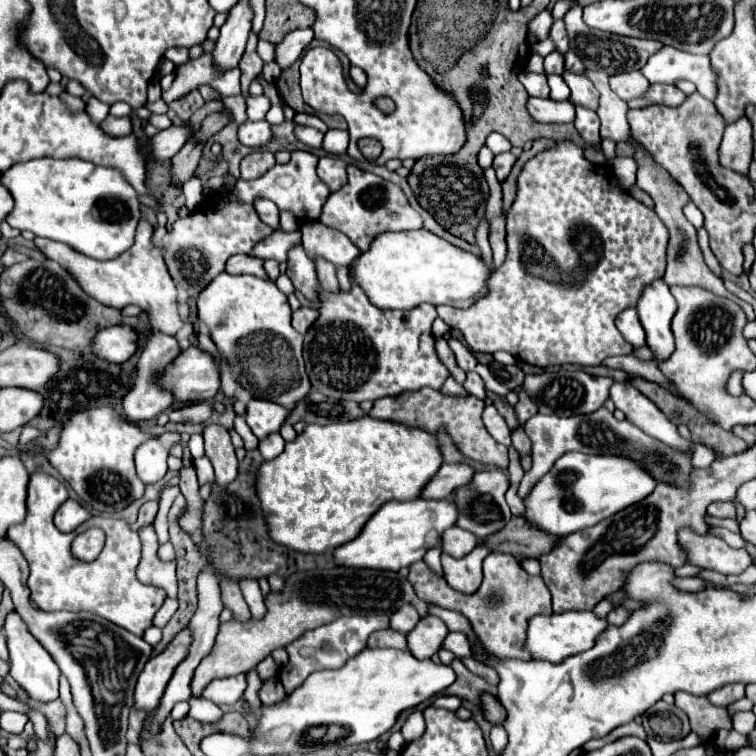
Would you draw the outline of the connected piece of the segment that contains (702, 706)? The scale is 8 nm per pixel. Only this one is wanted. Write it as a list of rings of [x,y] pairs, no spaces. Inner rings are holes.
[[[675,693],[675,705],[683,709],[691,721],[691,729],[703,739],[711,737],[717,729],[731,729],[727,709],[709,705],[707,697],[693,697],[689,693]]]

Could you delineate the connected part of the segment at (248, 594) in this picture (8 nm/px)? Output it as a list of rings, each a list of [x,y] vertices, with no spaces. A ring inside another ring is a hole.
[[[245,581],[245,585],[241,585],[241,591],[243,591],[243,597],[245,597],[245,603],[251,609],[251,617],[263,619],[265,617],[265,601],[263,601],[259,583],[257,581]]]

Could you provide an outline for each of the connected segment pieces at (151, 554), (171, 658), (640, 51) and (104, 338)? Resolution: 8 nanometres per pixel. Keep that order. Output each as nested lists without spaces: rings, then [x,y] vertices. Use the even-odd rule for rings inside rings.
[[[143,525],[139,529],[139,537],[143,543],[141,563],[137,567],[137,579],[147,585],[155,585],[165,589],[167,597],[177,597],[177,577],[175,577],[175,561],[163,561],[157,555],[157,535],[151,525]]]
[[[187,629],[177,633],[177,637],[167,645],[167,649],[155,657],[151,657],[145,663],[145,669],[141,671],[137,685],[135,685],[135,709],[151,713],[165,691],[165,685],[169,677],[173,675],[173,669],[179,661],[185,659],[187,647],[189,647],[191,635]]]
[[[573,3],[569,7],[569,11],[563,17],[565,21],[565,29],[571,41],[571,51],[583,61],[583,65],[587,69],[593,71],[605,71],[607,75],[615,75],[615,73],[625,73],[625,71],[639,71],[645,61],[657,51],[661,49],[659,41],[653,39],[635,39],[635,37],[623,37],[623,35],[615,35],[615,33],[605,33],[605,31],[597,31],[591,29],[583,23],[581,19],[581,5]]]
[[[113,325],[101,329],[91,339],[91,353],[109,361],[109,363],[123,363],[137,351],[137,333],[133,327],[127,325]]]

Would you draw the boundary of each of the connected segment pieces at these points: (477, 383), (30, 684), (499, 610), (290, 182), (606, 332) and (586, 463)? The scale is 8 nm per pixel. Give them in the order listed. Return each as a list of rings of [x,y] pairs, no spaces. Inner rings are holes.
[[[469,371],[469,373],[467,373],[467,379],[465,379],[463,385],[465,385],[467,393],[477,395],[477,397],[481,397],[481,399],[487,397],[487,393],[485,393],[485,385],[483,385],[483,379],[481,379],[475,371]]]
[[[15,611],[7,617],[3,633],[7,637],[7,647],[9,647],[9,661],[11,661],[9,675],[27,691],[31,699],[41,701],[41,703],[49,703],[57,699],[59,697],[59,675],[61,675],[59,665],[49,655],[49,651],[45,651],[45,647],[25,629],[25,623],[21,621],[21,617],[17,617]]]
[[[489,553],[483,559],[483,583],[473,595],[453,591],[445,579],[433,575],[423,561],[417,561],[409,567],[409,581],[423,601],[435,603],[439,607],[457,611],[471,621],[475,635],[481,639],[485,649],[497,657],[517,657],[531,659],[529,653],[523,653],[521,641],[525,639],[525,621],[537,613],[549,615],[551,611],[551,593],[543,585],[539,575],[529,575],[523,571],[513,555]]]
[[[291,151],[289,163],[285,163],[285,165],[277,163],[263,177],[259,177],[255,181],[239,179],[231,191],[225,191],[225,195],[241,197],[243,201],[249,201],[249,203],[253,203],[255,197],[267,197],[279,207],[279,211],[291,211],[299,221],[315,221],[315,219],[319,219],[321,207],[331,193],[327,189],[327,185],[315,173],[317,161],[319,161],[319,157],[311,151]]]
[[[555,141],[555,147],[537,153],[533,159],[529,159],[523,165],[521,175],[517,177],[517,197],[515,203],[511,205],[509,213],[507,213],[507,259],[505,263],[495,269],[495,273],[489,277],[487,281],[487,295],[481,297],[479,301],[475,301],[471,307],[467,309],[457,309],[457,307],[449,307],[449,305],[439,305],[437,307],[437,315],[453,329],[459,329],[467,341],[467,345],[473,351],[483,351],[483,353],[495,353],[495,351],[507,351],[511,353],[515,359],[525,361],[529,365],[537,365],[537,367],[547,367],[547,365],[563,365],[563,363],[575,363],[575,365],[599,365],[605,357],[613,357],[613,355],[629,355],[633,351],[633,347],[625,341],[625,337],[621,337],[621,333],[615,327],[615,317],[621,309],[625,307],[633,307],[641,295],[641,289],[651,283],[653,279],[663,277],[665,273],[665,249],[667,249],[667,229],[661,223],[661,219],[657,217],[657,213],[649,207],[645,207],[643,203],[635,201],[633,197],[629,197],[629,193],[625,193],[619,187],[619,181],[615,177],[615,173],[611,171],[611,167],[607,165],[595,165],[591,161],[587,161],[583,157],[583,149],[571,141]]]
[[[565,453],[555,461],[551,471],[531,487],[529,495],[523,499],[525,511],[521,517],[539,531],[563,537],[593,527],[601,519],[645,499],[655,485],[653,477],[649,477],[639,465],[633,465],[633,461],[625,461],[625,457]]]

